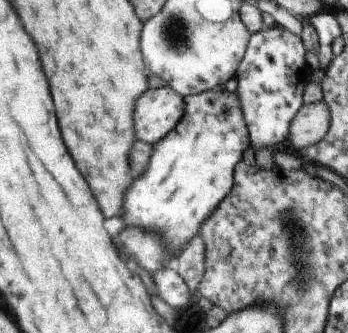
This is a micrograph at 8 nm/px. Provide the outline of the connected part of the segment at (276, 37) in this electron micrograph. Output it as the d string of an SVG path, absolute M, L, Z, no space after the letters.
M277 25L269 29L262 28L259 33L250 34L245 53L239 62L236 73L236 93L241 107L241 115L243 115L243 121L248 131L249 146L252 150L260 147L272 151L287 148L289 123L301 107L303 88L309 80L305 52L299 36L291 34Z

